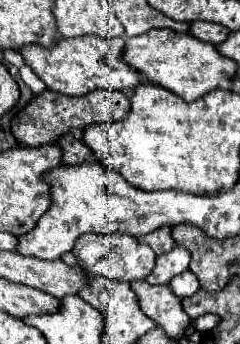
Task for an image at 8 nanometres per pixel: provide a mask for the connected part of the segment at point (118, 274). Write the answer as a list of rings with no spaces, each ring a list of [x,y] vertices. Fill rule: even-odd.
[[[84,233],[76,239],[76,245],[72,253],[78,257],[80,267],[86,273],[96,273],[96,275],[106,275],[122,281],[136,281],[144,279],[150,271],[152,265],[156,263],[156,253],[148,249],[148,245],[140,243],[132,235],[120,235],[120,233],[110,233],[110,235],[100,235],[100,233]]]

